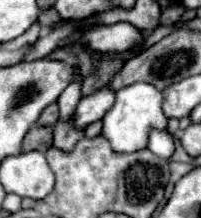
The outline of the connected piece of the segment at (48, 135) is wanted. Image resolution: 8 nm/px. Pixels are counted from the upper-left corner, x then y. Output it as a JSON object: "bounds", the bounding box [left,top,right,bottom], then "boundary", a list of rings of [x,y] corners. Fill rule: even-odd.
{"bounds":[21,127,53,153],"boundary":[[[31,127],[23,139],[21,153],[29,153],[29,151],[45,153],[51,147],[51,143],[53,143],[51,127]]]}

